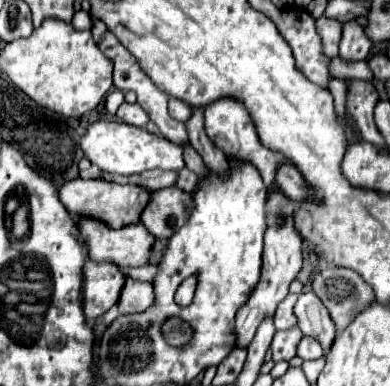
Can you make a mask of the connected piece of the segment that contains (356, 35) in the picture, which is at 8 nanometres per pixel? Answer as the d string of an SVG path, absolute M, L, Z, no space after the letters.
M354 20L344 24L342 40L340 40L340 58L346 62L358 62L366 60L370 54L372 42L362 32L362 26L358 26Z

